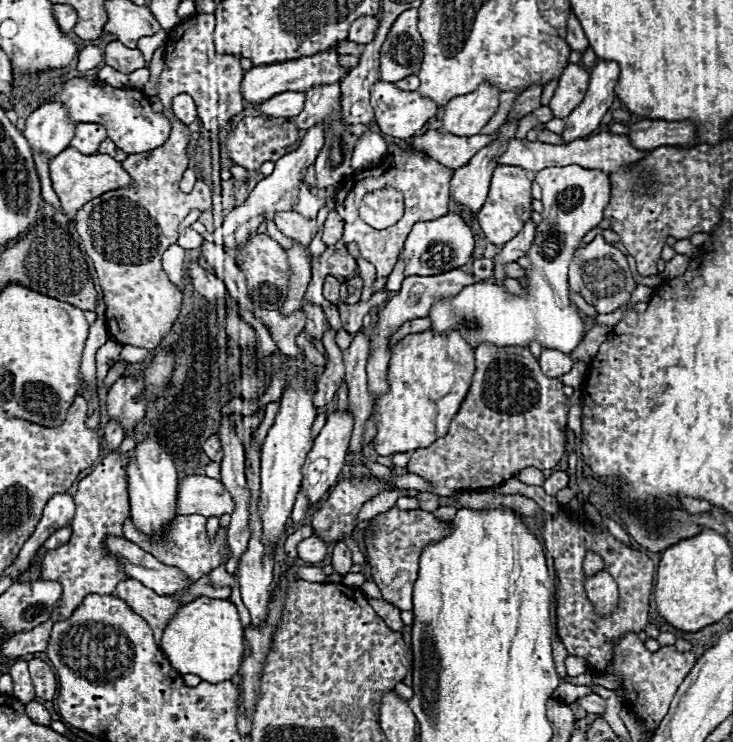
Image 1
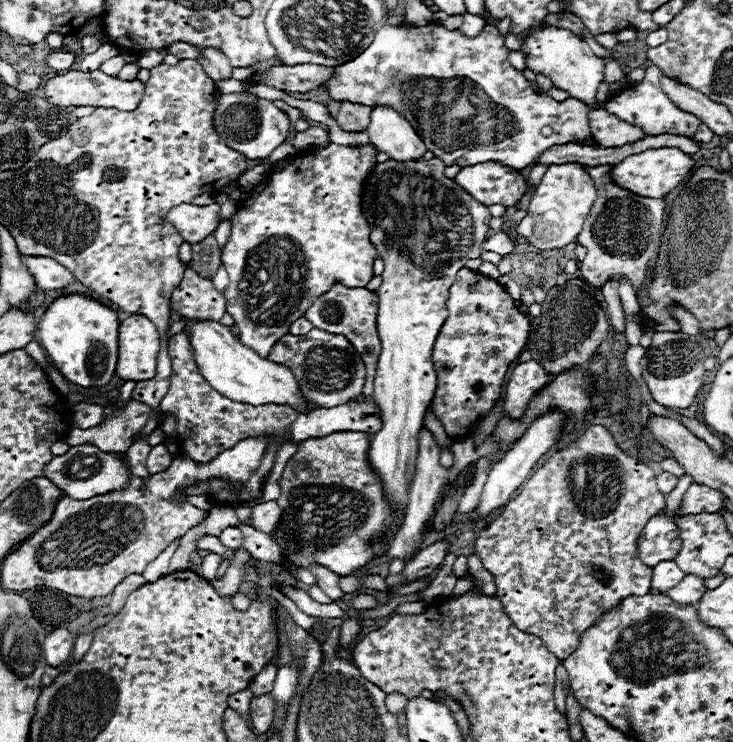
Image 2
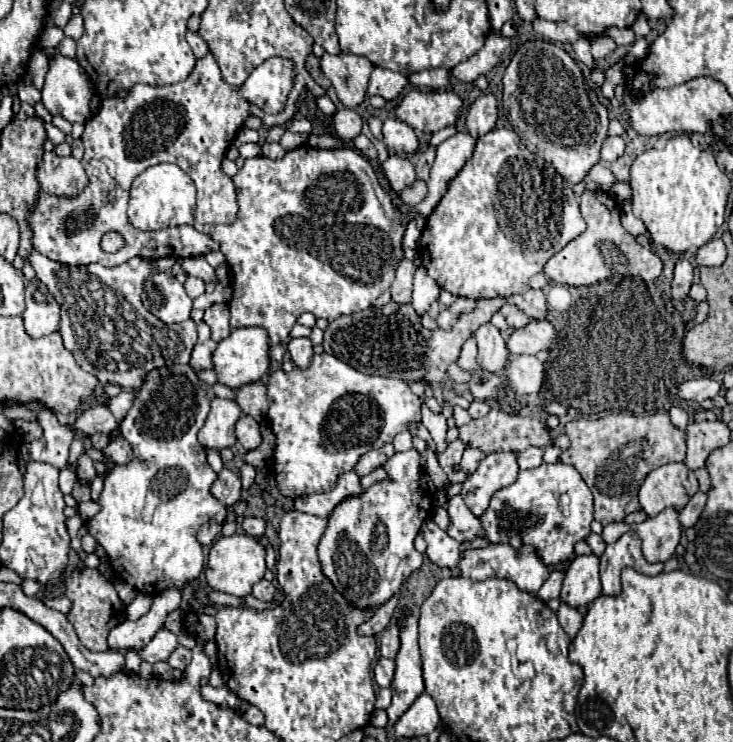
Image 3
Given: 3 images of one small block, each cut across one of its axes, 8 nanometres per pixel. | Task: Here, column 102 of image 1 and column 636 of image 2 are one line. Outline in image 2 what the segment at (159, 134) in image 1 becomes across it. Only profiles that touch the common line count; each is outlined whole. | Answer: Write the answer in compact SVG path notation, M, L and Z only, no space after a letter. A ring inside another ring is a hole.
M654 64L646 66L646 76L644 76L642 82L630 84L620 94L610 96L608 104L606 104L606 110L610 114L618 116L620 120L628 122L628 124L634 124L634 126L642 128L648 136L688 134L688 138L694 138L694 134L696 134L696 130L700 126L700 118L676 108L676 104L660 90L660 68L654 66Z

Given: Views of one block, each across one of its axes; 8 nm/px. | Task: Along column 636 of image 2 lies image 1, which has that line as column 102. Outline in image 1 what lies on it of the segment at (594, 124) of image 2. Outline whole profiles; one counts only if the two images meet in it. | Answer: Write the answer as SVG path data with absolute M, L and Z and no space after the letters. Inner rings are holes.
M78 122L74 128L74 138L70 140L70 148L82 150L82 154L94 154L104 138L106 130L102 130L102 126L94 126L94 122Z

